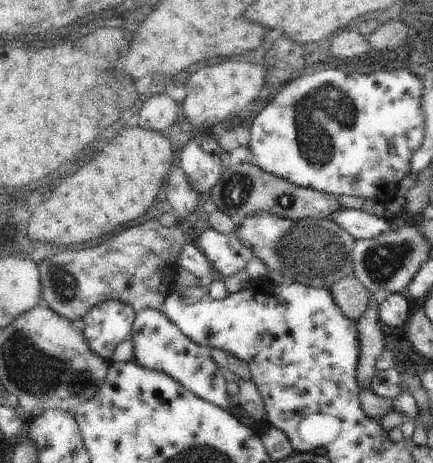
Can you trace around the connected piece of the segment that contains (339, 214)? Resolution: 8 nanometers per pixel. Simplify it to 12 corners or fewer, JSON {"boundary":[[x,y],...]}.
{"boundary":[[336,208],[328,218],[356,240],[372,240],[394,226],[388,216]]}

